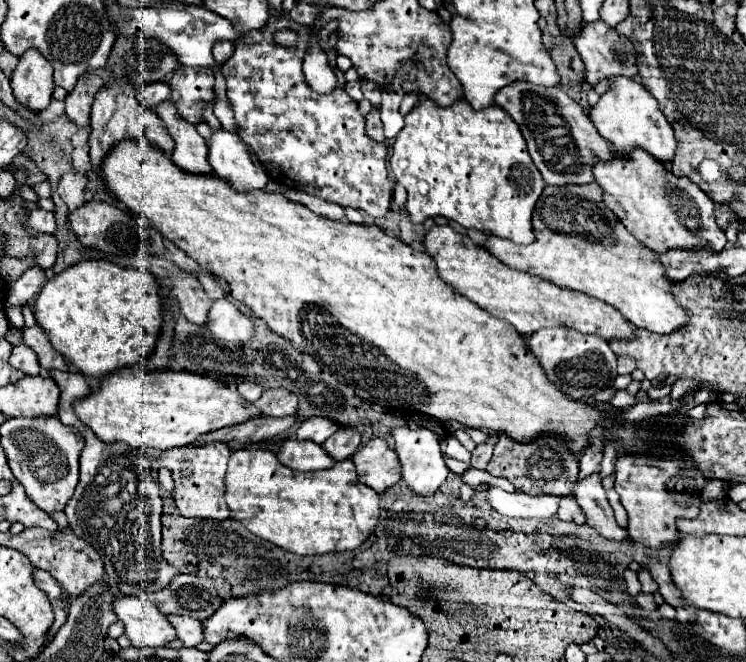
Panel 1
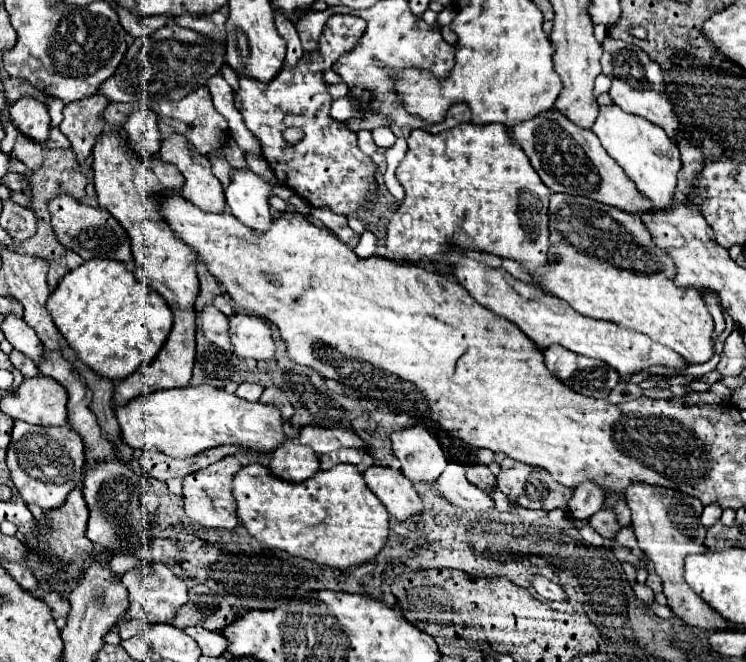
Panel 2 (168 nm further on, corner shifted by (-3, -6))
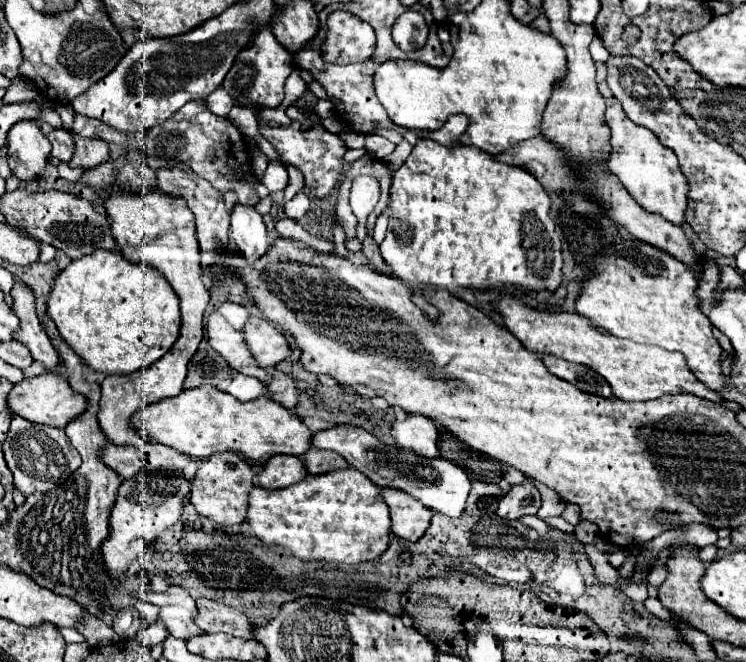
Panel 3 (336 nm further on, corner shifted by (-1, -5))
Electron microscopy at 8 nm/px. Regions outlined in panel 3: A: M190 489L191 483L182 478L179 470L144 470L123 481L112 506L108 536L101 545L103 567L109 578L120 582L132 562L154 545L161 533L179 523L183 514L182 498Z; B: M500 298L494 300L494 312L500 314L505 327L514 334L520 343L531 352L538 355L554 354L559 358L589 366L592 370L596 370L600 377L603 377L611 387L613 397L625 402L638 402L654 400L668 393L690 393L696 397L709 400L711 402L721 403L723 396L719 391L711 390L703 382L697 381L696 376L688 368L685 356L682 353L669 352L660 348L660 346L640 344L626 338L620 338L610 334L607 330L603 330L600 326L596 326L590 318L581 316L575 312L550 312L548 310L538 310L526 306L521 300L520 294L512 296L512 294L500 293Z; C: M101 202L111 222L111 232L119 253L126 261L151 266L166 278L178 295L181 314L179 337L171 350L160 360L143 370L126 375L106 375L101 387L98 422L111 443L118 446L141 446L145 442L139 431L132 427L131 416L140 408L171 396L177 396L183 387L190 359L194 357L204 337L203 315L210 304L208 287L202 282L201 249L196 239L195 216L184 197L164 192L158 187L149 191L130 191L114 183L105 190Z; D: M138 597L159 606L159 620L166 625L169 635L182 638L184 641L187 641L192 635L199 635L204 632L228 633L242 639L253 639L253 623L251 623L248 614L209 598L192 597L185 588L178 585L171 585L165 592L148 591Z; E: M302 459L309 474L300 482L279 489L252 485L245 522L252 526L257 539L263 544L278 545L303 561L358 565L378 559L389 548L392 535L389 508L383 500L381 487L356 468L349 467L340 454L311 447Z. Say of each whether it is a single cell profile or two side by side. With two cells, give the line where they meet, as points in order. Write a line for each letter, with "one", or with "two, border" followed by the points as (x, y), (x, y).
A: one
B: one
C: one
D: two, border (196, 598), (194, 600), (196, 614), (193, 621), (204, 631)
E: two, border (348, 467), (328, 471), (309, 474)

